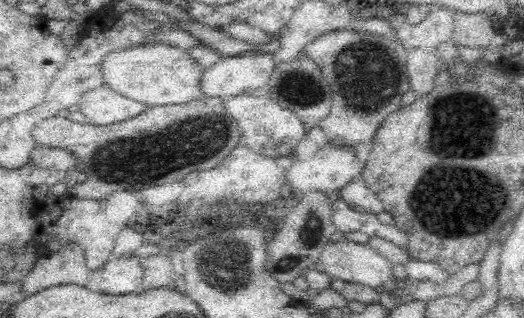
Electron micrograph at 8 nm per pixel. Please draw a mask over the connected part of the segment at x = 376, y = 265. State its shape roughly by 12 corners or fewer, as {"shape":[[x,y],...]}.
{"shape":[[327,244],[332,278],[382,290],[391,263],[369,244]]}

